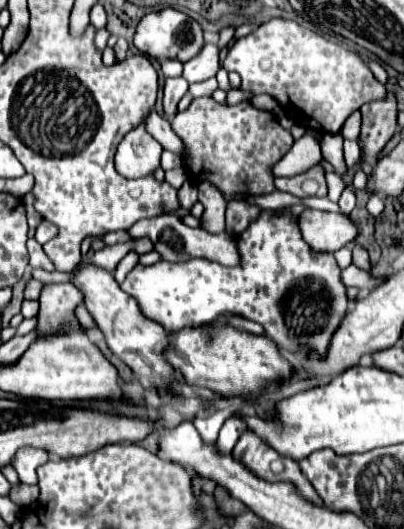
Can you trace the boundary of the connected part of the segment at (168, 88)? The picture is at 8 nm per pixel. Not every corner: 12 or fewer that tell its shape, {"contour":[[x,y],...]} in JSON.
{"contour":[[181,77],[165,81],[163,109],[167,119],[177,113],[177,103],[187,93]]}

